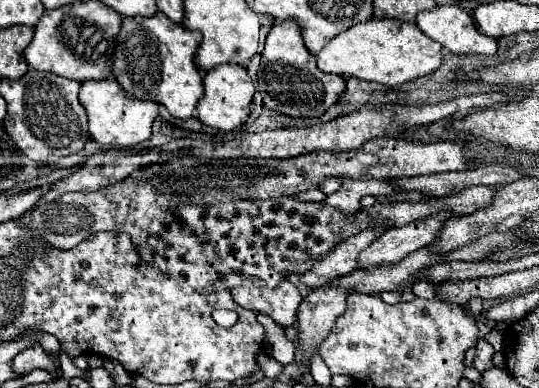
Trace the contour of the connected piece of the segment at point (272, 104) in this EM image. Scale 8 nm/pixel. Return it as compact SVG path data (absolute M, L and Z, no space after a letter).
M286 19L270 29L256 77L256 91L262 93L264 105L268 109L290 117L320 117L342 97L344 89L346 81L340 75L322 73L316 67L316 57L304 47L296 21Z

